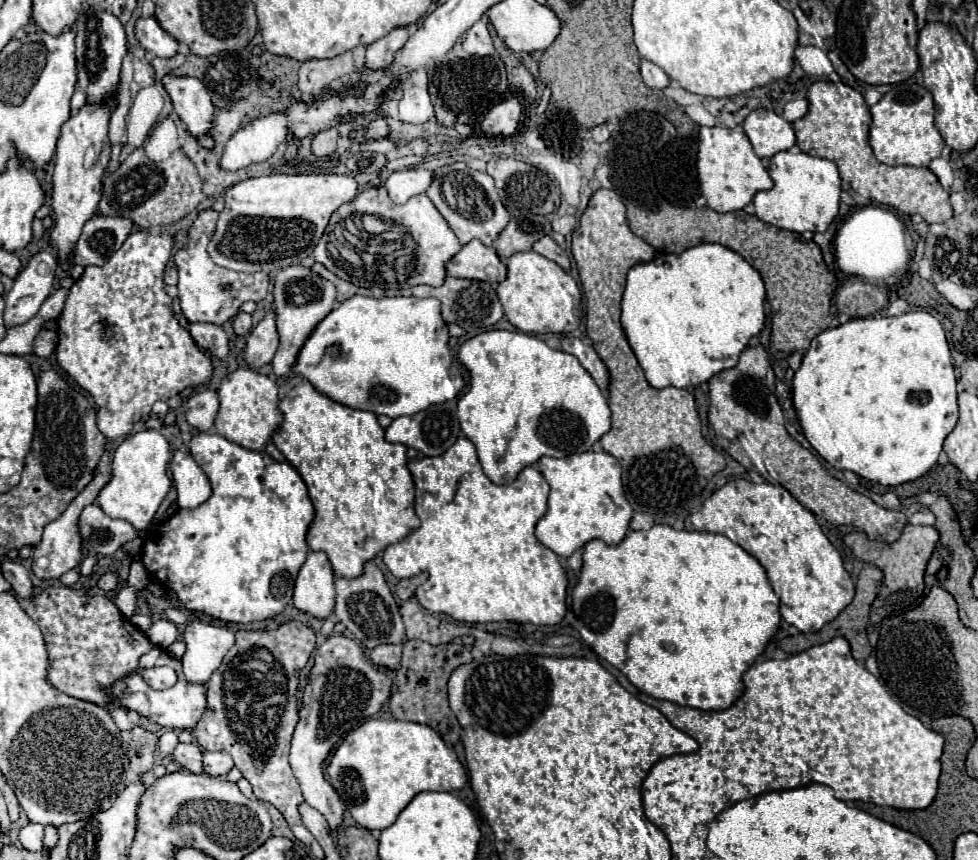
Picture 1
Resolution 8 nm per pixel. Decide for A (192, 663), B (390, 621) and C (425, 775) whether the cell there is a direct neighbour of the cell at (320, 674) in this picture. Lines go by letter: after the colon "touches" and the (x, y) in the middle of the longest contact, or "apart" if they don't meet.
A: apart
B: touches (357, 641)
C: touches (334, 788)

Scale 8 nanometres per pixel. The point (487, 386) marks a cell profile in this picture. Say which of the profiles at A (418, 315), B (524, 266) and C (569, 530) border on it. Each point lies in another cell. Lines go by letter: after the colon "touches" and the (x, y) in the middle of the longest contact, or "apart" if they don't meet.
A: touches (457, 361)
B: touches (526, 332)
C: touches (562, 457)

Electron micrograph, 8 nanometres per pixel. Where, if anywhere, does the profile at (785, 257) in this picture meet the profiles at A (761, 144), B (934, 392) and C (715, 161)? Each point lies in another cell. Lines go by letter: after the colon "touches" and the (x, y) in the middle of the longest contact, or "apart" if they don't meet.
A: apart
B: touches (818, 334)
C: touches (723, 213)

